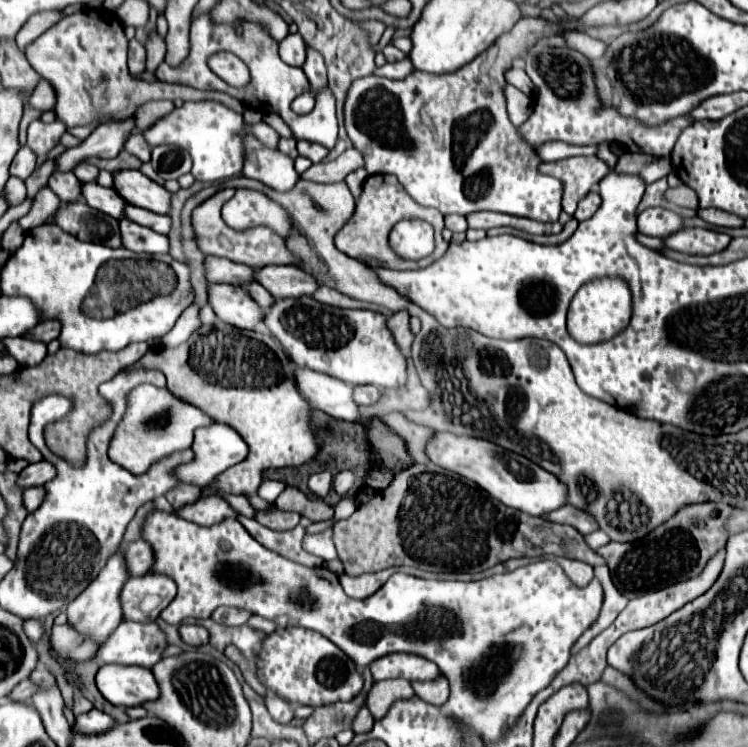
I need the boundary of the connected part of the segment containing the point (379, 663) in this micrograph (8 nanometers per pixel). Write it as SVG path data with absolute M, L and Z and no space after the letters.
M389 653L371 663L371 675L375 681L403 677L407 681L431 681L439 675L439 667L413 653Z

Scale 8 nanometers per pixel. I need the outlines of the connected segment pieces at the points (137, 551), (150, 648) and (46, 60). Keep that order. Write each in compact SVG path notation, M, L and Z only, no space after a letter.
M137 539L127 543L127 569L131 569L131 575L145 575L149 573L153 565L153 549L147 541Z
M121 621L121 625L99 649L97 659L103 663L141 665L151 669L161 659L165 647L165 633L157 627L157 623L141 625L133 621Z
M89 9L67 15L25 47L31 67L47 79L57 91L55 113L67 127L87 125L93 121L119 121L131 117L143 103L153 99L181 101L219 101L237 113L245 107L227 93L197 91L173 83L147 83L133 79L127 69L127 37L117 15L107 9Z

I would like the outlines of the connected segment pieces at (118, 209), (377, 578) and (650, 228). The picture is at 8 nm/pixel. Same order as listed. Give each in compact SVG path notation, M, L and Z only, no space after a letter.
M83 183L83 199L87 201L89 207L97 209L97 211L103 211L115 219L123 219L123 209L125 209L125 201L113 191L113 189L107 189L107 187L101 187L97 183Z
M389 567L377 573L367 573L367 575L359 575L359 577L351 577L351 575L339 575L339 581L345 589L345 593L353 599L365 599L369 595L373 595L379 587L383 587L383 583L397 573L397 567Z
M651 207L645 209L637 217L637 231L651 237L667 237L675 233L681 227L681 217L669 209L663 207Z

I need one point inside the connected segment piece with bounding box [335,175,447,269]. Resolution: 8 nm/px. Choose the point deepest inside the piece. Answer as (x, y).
(383, 202)

